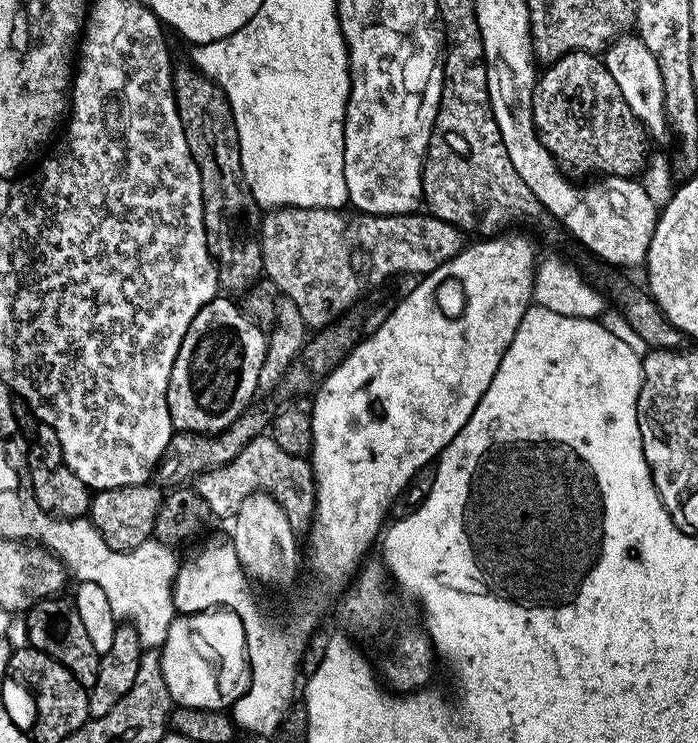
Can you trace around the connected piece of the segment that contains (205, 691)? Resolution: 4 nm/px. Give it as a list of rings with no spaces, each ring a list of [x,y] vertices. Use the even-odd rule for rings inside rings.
[[[210,608],[177,615],[170,622],[159,654],[162,676],[166,678],[166,690],[170,690],[173,705],[228,710],[244,693],[250,661],[244,637],[244,623],[236,612],[229,612],[227,608]]]

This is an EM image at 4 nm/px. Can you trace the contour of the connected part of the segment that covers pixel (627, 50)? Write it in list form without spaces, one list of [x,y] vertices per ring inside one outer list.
[[[624,34],[615,42],[608,45],[602,53],[604,68],[614,78],[626,106],[638,118],[645,132],[653,141],[669,139],[670,129],[666,118],[666,94],[662,90],[662,74],[658,70],[658,62],[654,62],[654,54],[646,50],[646,42],[640,40],[639,35]]]

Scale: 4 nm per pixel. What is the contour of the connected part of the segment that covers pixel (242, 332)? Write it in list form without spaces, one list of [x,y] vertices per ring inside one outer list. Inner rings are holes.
[[[218,294],[210,302],[203,304],[198,314],[194,314],[194,322],[190,322],[186,338],[182,338],[182,346],[174,358],[168,383],[170,422],[177,432],[203,432],[215,436],[226,431],[227,427],[257,399],[258,373],[262,371],[262,358],[266,358],[268,337],[265,329],[254,326],[254,322],[250,322],[250,318],[244,316],[243,307],[232,300],[235,299]]]

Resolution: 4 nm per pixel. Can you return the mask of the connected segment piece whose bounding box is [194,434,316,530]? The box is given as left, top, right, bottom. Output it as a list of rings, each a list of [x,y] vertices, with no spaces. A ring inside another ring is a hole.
[[[270,434],[254,437],[228,465],[197,476],[194,487],[213,517],[235,517],[241,502],[258,491],[274,494],[297,530],[307,529],[312,523],[312,513],[316,511],[316,482],[312,479],[311,463],[305,457],[286,454]]]

